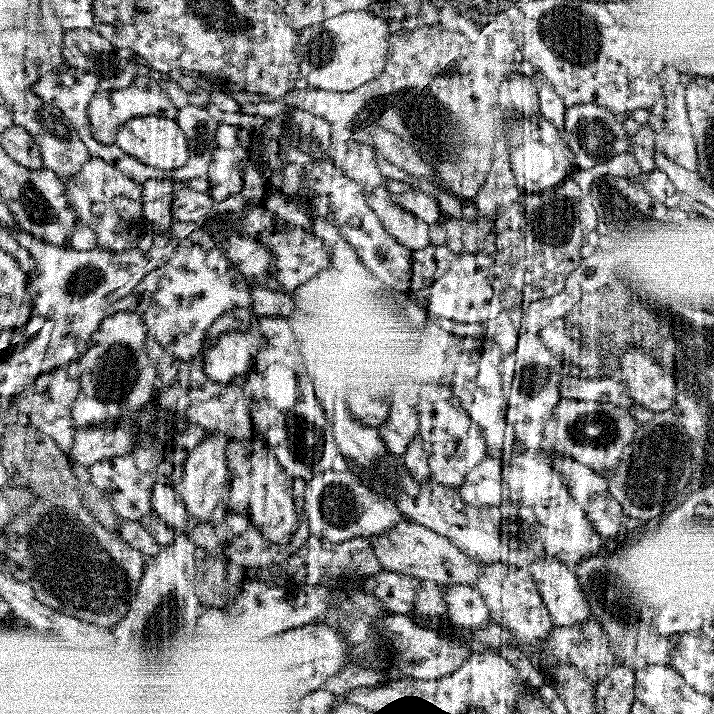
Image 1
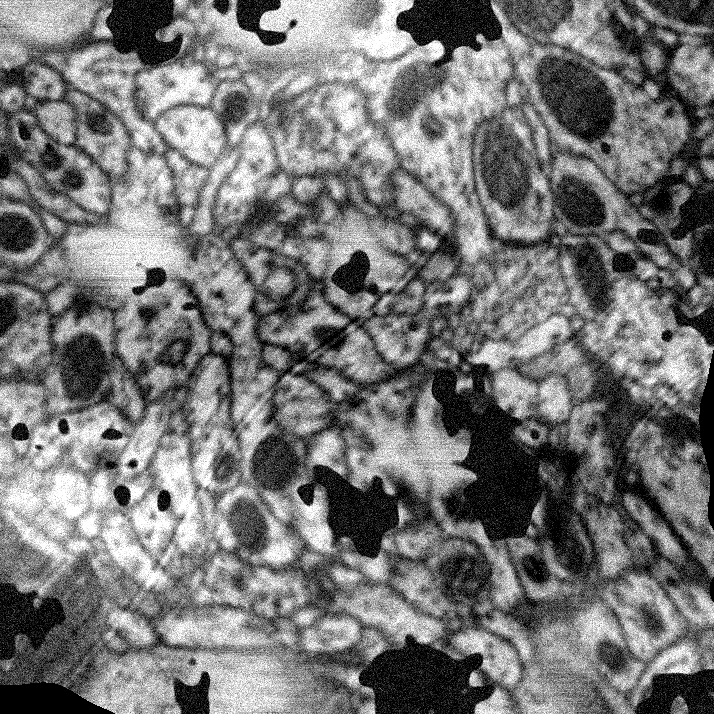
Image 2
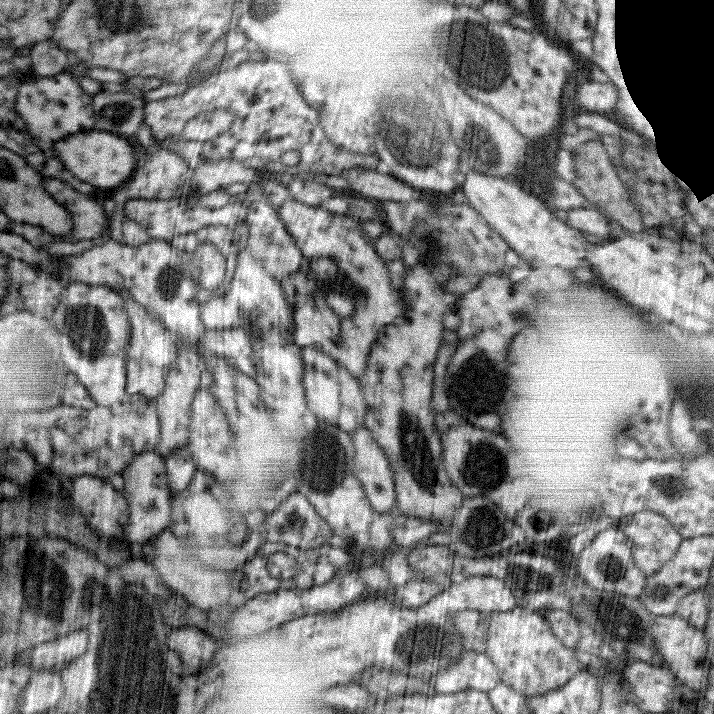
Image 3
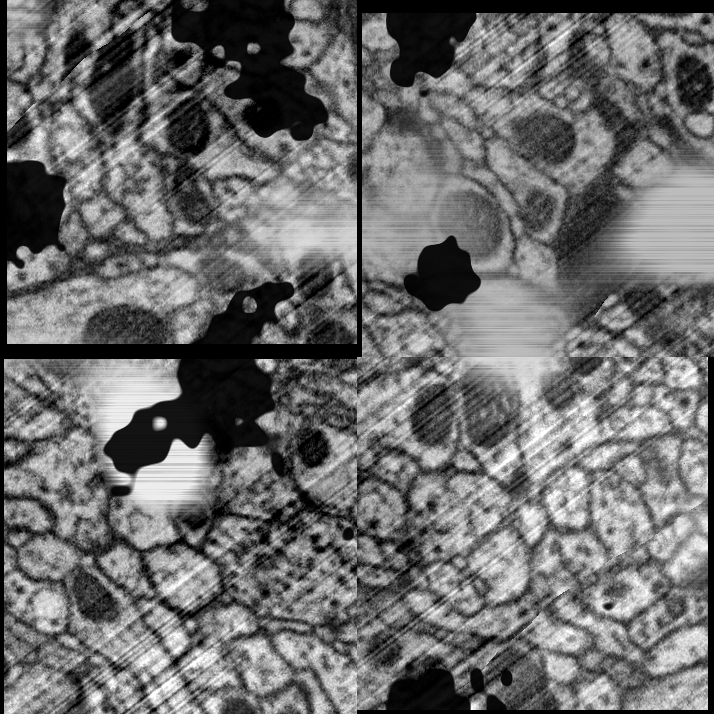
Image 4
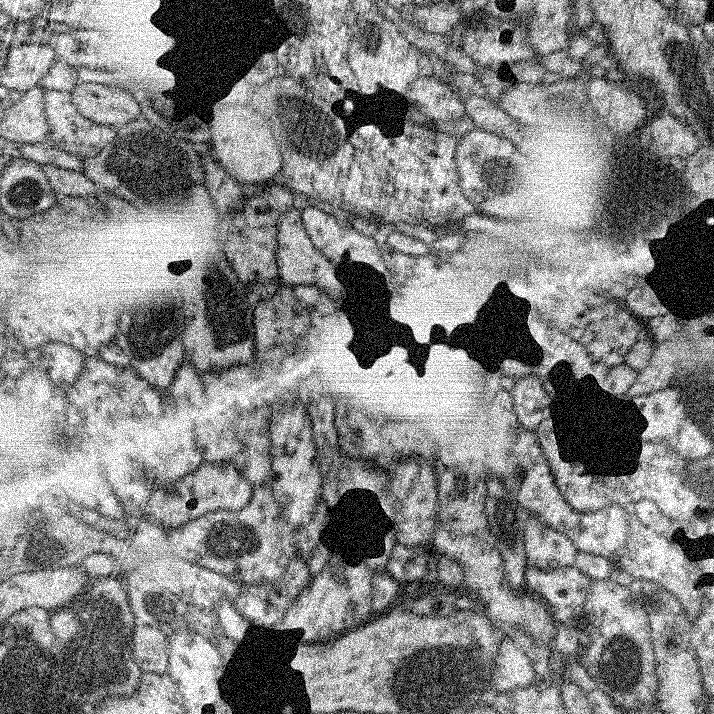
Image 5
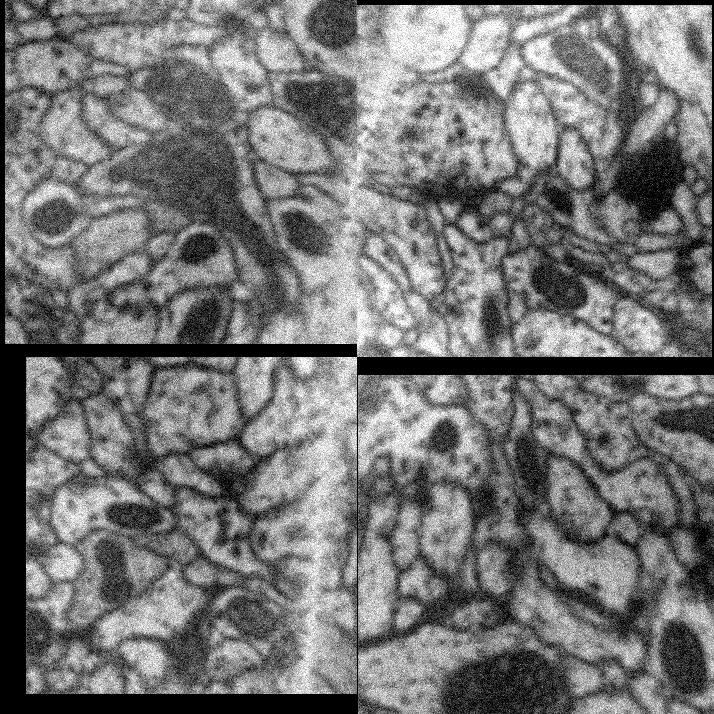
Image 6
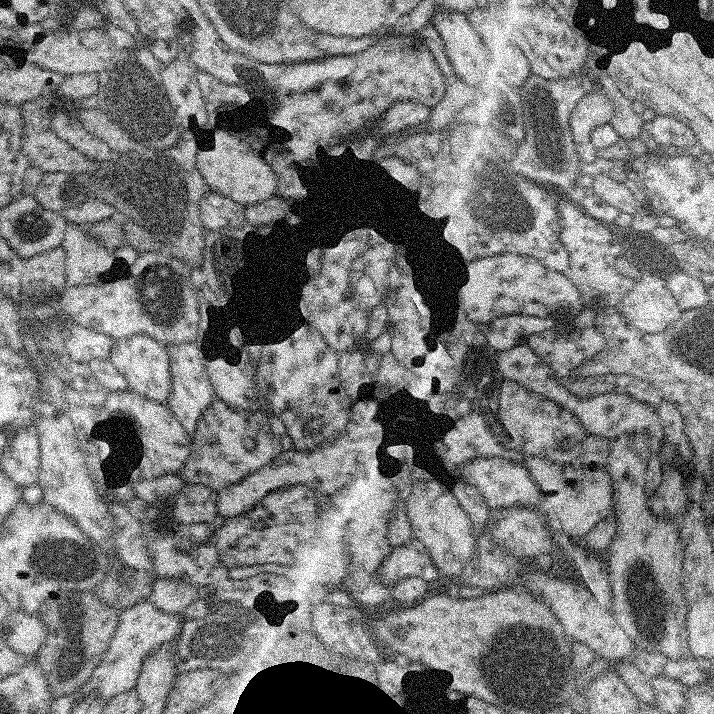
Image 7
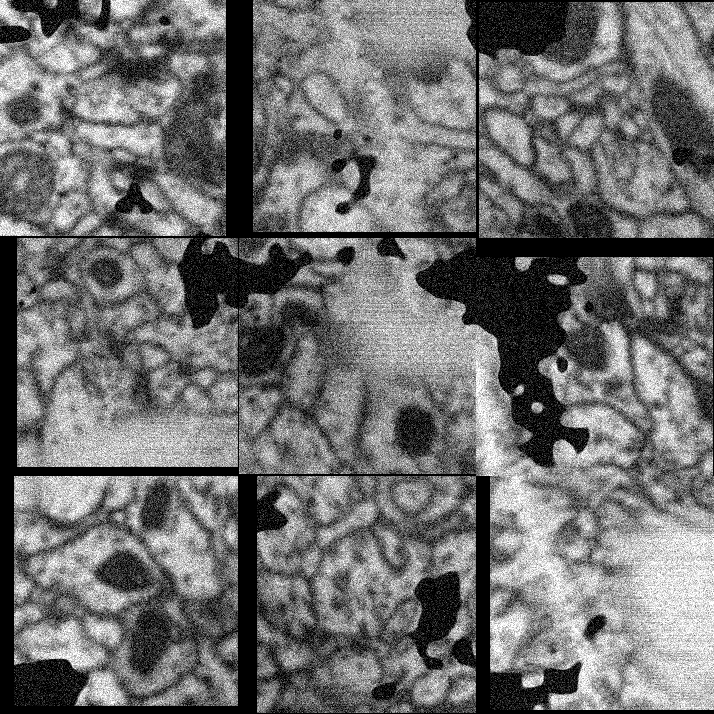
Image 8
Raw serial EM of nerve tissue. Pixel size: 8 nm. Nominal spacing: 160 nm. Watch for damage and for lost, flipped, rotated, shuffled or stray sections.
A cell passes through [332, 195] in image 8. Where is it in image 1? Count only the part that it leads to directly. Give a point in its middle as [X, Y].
[160, 143]

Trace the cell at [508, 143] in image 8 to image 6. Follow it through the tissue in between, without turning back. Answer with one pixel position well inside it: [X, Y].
[529, 120]

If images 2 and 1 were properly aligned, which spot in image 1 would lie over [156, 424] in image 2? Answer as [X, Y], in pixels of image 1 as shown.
[220, 415]

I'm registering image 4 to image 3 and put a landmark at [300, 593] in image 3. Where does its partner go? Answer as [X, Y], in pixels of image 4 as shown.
[703, 636]

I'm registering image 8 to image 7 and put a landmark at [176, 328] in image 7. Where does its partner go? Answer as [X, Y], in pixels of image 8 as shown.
[267, 364]

